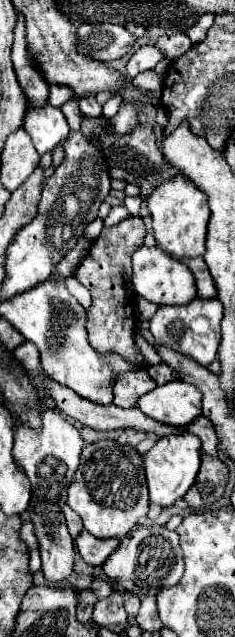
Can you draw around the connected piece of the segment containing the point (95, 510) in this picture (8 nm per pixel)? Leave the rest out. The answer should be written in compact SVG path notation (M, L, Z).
M96 441L82 451L80 465L68 487L66 503L82 517L84 529L100 539L126 537L148 513L148 487L142 457L130 445Z

